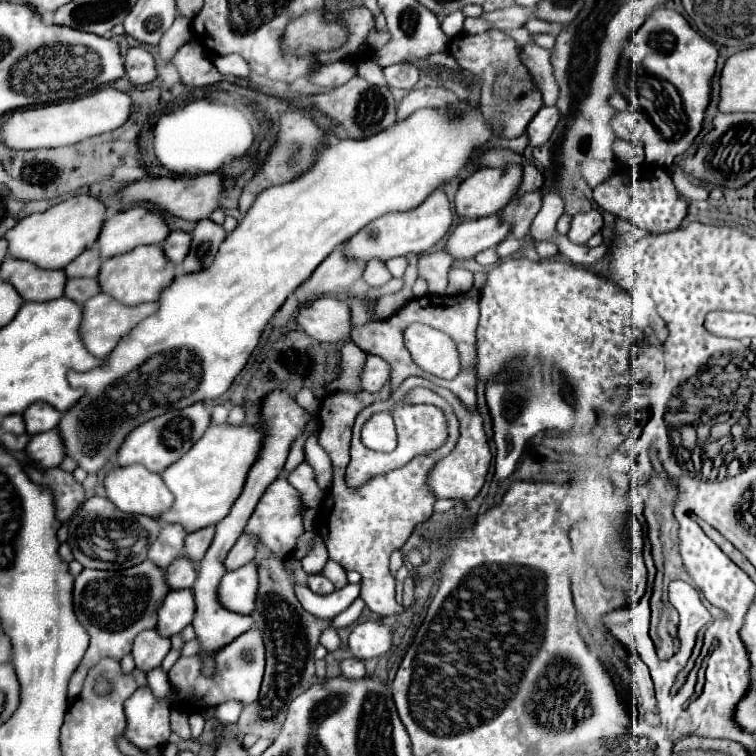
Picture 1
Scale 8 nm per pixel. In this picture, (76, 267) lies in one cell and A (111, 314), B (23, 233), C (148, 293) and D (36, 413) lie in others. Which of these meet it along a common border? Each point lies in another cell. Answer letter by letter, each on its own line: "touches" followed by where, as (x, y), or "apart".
A: apart
B: touches (78, 255)
C: touches (99, 268)
D: apart

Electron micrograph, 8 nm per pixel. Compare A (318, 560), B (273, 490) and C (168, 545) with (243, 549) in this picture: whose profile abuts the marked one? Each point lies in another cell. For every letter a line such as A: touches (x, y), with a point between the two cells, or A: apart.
A: apart
B: touches (251, 536)
C: apart

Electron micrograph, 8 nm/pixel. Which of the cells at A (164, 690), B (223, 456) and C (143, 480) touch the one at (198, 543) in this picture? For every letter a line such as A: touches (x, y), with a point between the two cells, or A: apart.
A: apart
B: touches (200, 529)
C: apart

